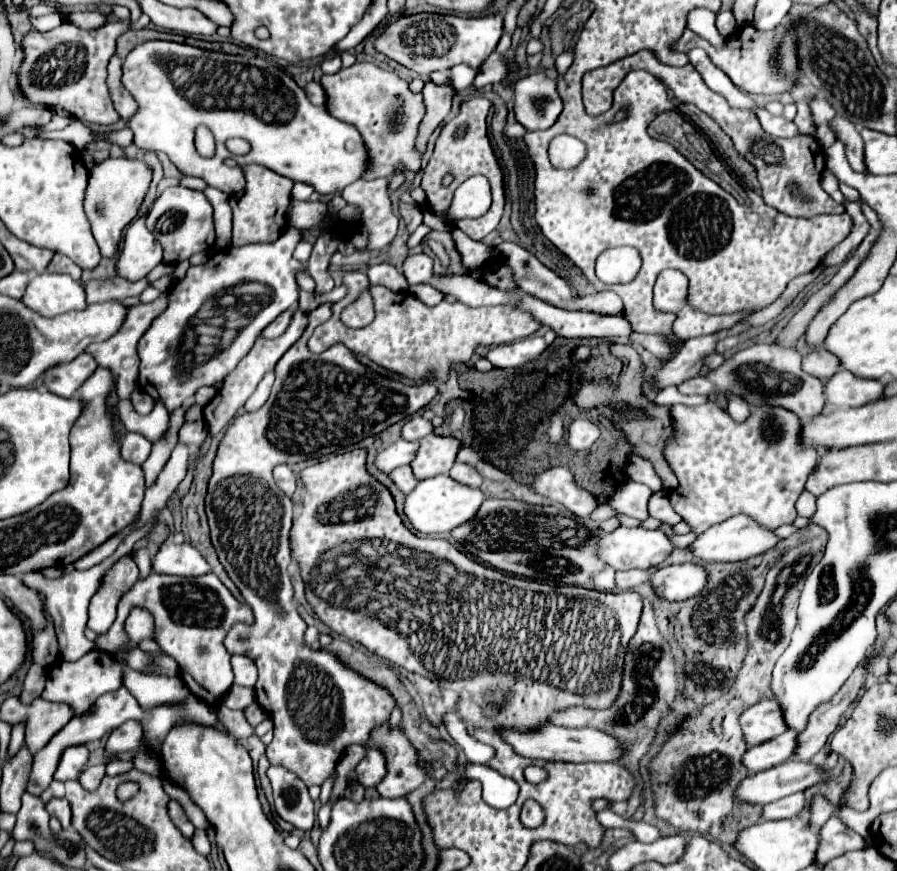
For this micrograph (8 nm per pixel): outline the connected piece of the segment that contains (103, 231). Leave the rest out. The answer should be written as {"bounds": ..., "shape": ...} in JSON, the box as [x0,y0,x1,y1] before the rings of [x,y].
{"bounds":[84,158,152,260],"shape":[[[132,158],[104,160],[90,170],[84,208],[92,224],[92,232],[98,242],[100,254],[104,258],[112,260],[118,254],[118,244],[124,234],[124,228],[136,216],[150,186],[150,180],[152,180],[152,170],[142,160],[132,160]]]}

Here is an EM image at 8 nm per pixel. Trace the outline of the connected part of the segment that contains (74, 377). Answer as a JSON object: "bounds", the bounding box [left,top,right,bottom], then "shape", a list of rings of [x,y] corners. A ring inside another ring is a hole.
{"bounds":[42,352,98,398],"shape":[[[84,352],[82,356],[74,358],[70,364],[58,364],[58,368],[46,372],[42,380],[50,392],[64,398],[72,398],[76,396],[78,388],[94,374],[96,368],[98,364],[94,364],[94,358]]]}

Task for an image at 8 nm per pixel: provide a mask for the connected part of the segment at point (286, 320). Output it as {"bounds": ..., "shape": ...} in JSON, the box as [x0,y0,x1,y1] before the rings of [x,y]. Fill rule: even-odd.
{"bounds":[262,308,294,338],"shape":[[[288,308],[288,312],[282,312],[282,316],[278,316],[278,320],[274,320],[270,326],[264,328],[262,336],[264,338],[278,338],[280,334],[284,334],[284,330],[290,326],[292,314],[294,314],[294,308]]]}

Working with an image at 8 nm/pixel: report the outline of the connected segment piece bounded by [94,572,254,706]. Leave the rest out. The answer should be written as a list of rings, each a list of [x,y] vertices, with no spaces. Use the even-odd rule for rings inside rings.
[[[208,572],[202,576],[166,576],[166,574],[148,574],[146,578],[138,580],[130,592],[120,600],[118,604],[118,616],[110,630],[96,638],[96,648],[104,652],[116,652],[128,643],[127,634],[124,631],[124,622],[132,608],[146,608],[154,616],[154,634],[152,640],[172,656],[180,666],[180,676],[190,688],[190,692],[206,702],[208,706],[216,706],[222,702],[226,692],[230,690],[234,682],[232,666],[230,666],[230,654],[226,652],[222,640],[230,626],[238,620],[244,620],[248,624],[254,622],[254,616],[250,612],[248,604],[240,604],[228,588],[218,580],[216,574]],[[198,648],[204,648],[204,654],[198,652]]]

